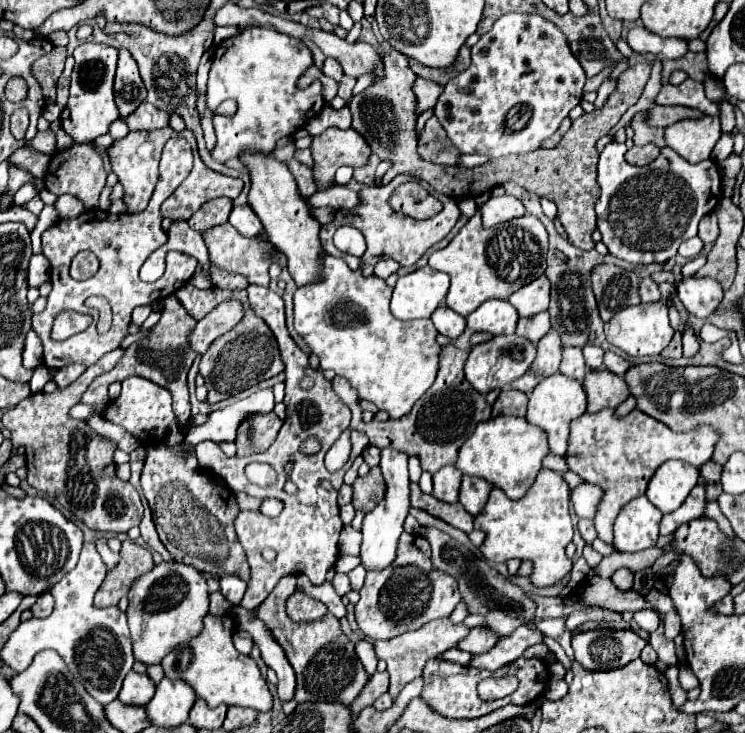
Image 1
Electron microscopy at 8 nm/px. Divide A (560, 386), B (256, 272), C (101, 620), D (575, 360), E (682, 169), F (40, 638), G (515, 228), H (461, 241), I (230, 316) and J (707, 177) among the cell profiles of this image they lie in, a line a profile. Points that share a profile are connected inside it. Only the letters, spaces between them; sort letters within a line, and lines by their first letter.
A
B
C F
D
E J
G H
I

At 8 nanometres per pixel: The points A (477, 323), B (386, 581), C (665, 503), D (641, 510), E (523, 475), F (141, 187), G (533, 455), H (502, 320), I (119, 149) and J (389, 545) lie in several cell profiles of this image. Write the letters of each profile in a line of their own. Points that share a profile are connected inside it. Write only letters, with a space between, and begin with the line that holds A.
A H
B
C
D
E G
F I
J

